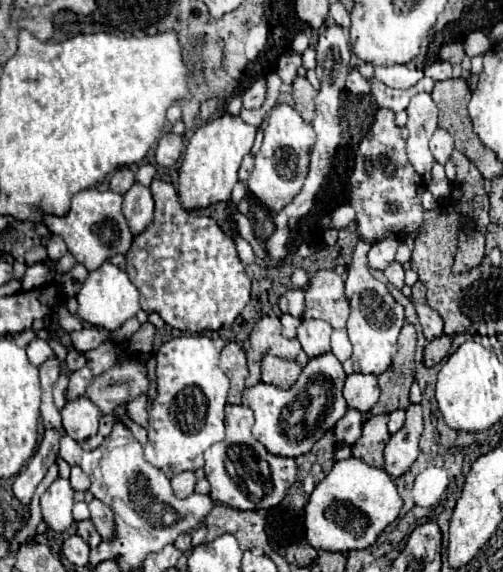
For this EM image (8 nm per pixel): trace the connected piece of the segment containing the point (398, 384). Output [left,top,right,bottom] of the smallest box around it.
[364,324,416,420]

